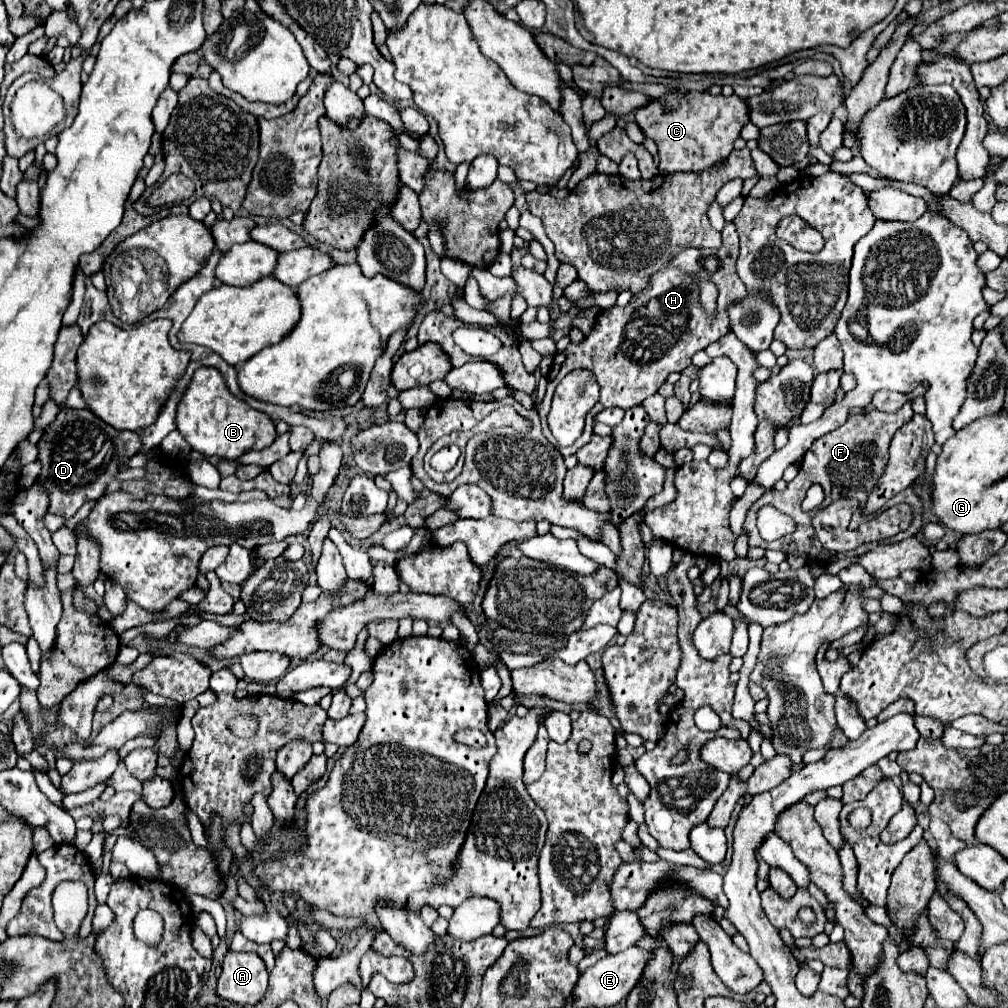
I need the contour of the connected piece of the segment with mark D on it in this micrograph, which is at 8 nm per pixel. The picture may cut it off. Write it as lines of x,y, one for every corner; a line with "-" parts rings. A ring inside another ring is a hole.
66,408
60,410
58,418
46,428
46,434
38,442
38,448
38,460
42,464
42,474
38,480
50,490
48,512
72,518
84,502
98,500
104,494
106,484
114,480
118,466
140,450
140,440
136,432
118,432
86,408

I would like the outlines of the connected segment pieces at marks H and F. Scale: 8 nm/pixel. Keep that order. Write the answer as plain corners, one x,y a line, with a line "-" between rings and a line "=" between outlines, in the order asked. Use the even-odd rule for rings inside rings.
726,224
722,232
722,246
718,250
682,250
664,270
658,270
648,286
634,294
632,300
624,306
612,306
602,310
596,316
592,332
578,344
568,344
564,352
558,352
554,356
552,370
548,374
548,386
544,398
536,404
536,410
542,420
542,432
552,442
562,456
576,454
584,444
588,444
592,438
592,424
594,416
610,406
620,408
632,408
642,404
648,396
656,394
658,388
666,382
670,372
682,372
690,366
692,356
698,350
704,350
708,344
718,340
720,336
728,334
728,316
726,306
742,300
746,294
746,286
736,274
736,258
738,258
738,232
734,224
-
690,274
698,274
702,278
710,278
718,286
718,314
716,318
708,318
706,312
700,306
700,294
698,286
694,284
694,278
-
634,358
656,358
652,362
638,362
-
576,368
588,370
594,374
598,386
600,386
600,400
596,402
586,415
583,433
578,442
574,442
568,448
562,448
556,444
554,436
550,434
550,428
546,424
546,414
550,410
550,400
554,394
554,388
558,382
=
906,402
898,412
892,412
892,414
886,414
886,412
878,412
874,410
872,414
856,414
852,412
848,416
848,422
840,428
836,428
834,432
828,432
824,436
820,436
812,446
810,450
804,454
804,462
800,466
800,472
798,476
786,486
786,490
782,492
774,492
774,490
768,490
764,492
764,496
748,510
748,516
746,516
746,524
744,528
748,530
748,536
750,536
750,546
760,546
760,548
772,548
772,550
782,550
782,552
802,552
806,556
812,556
812,558
820,558
820,560
836,560
840,558
840,554
832,554
828,552
820,540
816,538
816,532
812,528
812,518
814,518
814,510
812,512
804,512
800,508
800,502
806,494
806,490
812,486
812,484
824,484
824,494
828,494
828,502
836,500
840,494
846,494
846,488
856,488
856,498
862,502
868,492
872,490
872,486
876,484
876,480
882,476
882,470
886,466
886,460
888,460
888,444
894,436
894,432
904,426
906,422
910,422
912,418
912,406
910,402
-
762,506
774,506
774,508
780,508
780,512
792,516
798,524
796,532
782,538
782,540
776,540
776,542
766,542
760,538
758,534
758,528
756,528
756,514

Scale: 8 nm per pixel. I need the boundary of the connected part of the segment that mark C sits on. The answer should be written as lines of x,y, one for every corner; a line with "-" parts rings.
688,92
688,94
666,94
664,98
660,98
660,100
650,100
650,104
648,106
644,106
644,108
638,108
636,110
636,124
640,126
640,130
644,132
644,136
646,138
652,138
652,140
656,140
656,144
658,144
658,150
660,150
660,164
658,164
658,168
660,168
660,174
670,174
670,172
688,172
688,170
694,170
694,172
698,172
698,170
706,170
706,168
710,168
710,166
714,166
714,164
718,164
718,162
722,162
732,150
734,150
734,140
740,136
740,130
742,130
742,126
744,124
748,124
748,106
746,106
746,102
742,100
742,98
738,98
736,94
732,94
730,98
726,98
726,96
712,96
712,94
708,94
708,92

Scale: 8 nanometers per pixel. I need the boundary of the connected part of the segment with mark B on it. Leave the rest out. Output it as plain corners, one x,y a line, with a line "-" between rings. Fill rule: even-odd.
198,368
194,372
192,382
176,408
176,430
192,450
202,452
206,458
220,456
228,460
234,460
248,450
262,450
276,438
274,422
266,414
256,412
246,402
234,398
216,368

